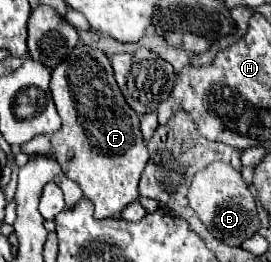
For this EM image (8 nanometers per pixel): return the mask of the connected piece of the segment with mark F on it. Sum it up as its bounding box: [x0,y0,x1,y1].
[20,45,148,217]

